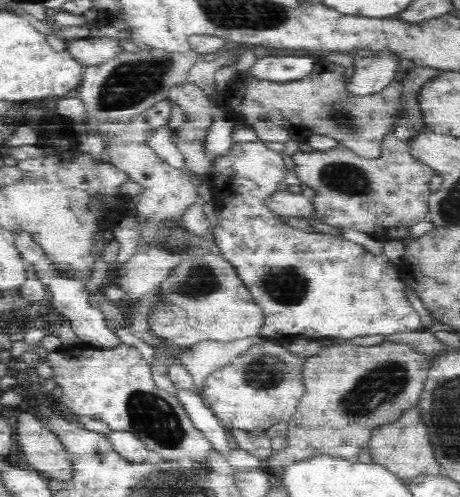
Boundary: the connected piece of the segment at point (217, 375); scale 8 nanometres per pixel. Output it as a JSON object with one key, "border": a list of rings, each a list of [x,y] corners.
{"border":[[[265,339],[242,352],[231,364],[210,372],[204,378],[201,394],[226,428],[266,430],[279,422],[286,424],[294,416],[306,392],[304,362],[304,358],[274,344],[272,339]]]}

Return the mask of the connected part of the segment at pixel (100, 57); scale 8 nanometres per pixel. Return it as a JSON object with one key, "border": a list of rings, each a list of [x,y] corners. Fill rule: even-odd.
{"border":[[[84,37],[68,43],[72,56],[81,60],[86,66],[98,64],[108,60],[110,56],[117,56],[124,49],[119,45],[119,39],[113,37]]]}

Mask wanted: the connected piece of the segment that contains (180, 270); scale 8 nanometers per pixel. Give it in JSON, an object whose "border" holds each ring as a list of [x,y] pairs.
{"border":[[[213,247],[192,250],[180,264],[177,264],[162,278],[154,288],[152,306],[146,314],[149,329],[158,338],[170,340],[174,346],[186,348],[202,340],[230,341],[259,335],[260,328],[267,319],[260,307],[254,302],[250,291],[237,275],[236,269]]]}

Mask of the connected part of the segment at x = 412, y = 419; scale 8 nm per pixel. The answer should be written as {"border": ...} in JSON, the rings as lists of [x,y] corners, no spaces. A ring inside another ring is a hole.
{"border":[[[418,405],[404,408],[400,416],[371,429],[369,440],[369,454],[372,463],[383,465],[388,471],[396,473],[400,478],[408,479],[416,474],[436,474],[440,470],[440,464],[436,464],[432,442],[430,442],[430,431],[428,425],[422,422],[423,415]]]}

